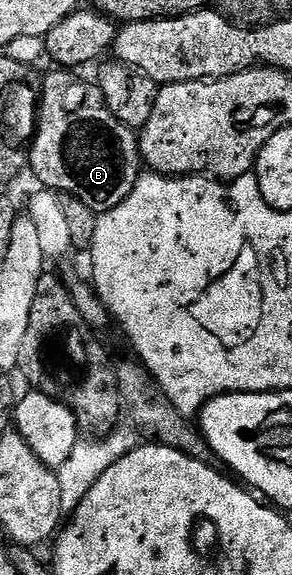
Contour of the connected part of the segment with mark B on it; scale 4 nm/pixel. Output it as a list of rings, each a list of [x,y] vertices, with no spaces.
[[[54,69],[40,83],[40,102],[36,116],[34,138],[28,148],[28,167],[39,179],[43,188],[62,195],[71,195],[95,213],[111,211],[132,193],[136,181],[144,173],[142,150],[138,148],[139,136],[125,127],[108,109],[102,91],[93,82],[85,83],[81,74],[70,69]]]

